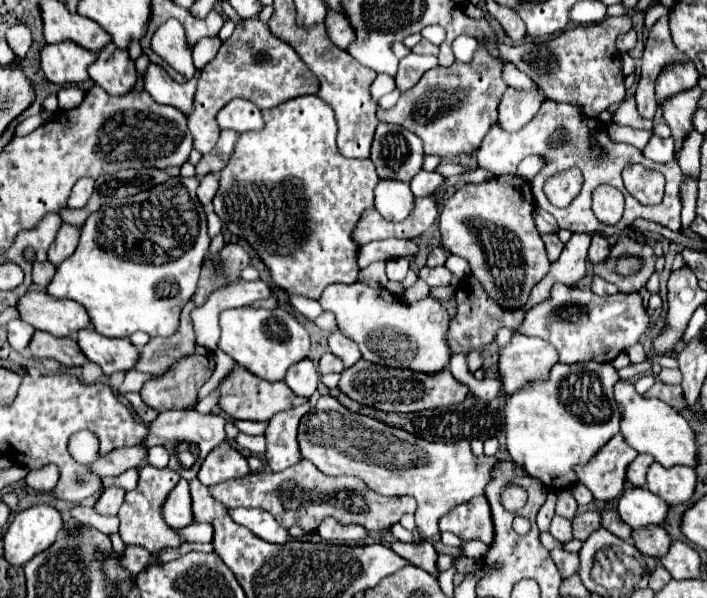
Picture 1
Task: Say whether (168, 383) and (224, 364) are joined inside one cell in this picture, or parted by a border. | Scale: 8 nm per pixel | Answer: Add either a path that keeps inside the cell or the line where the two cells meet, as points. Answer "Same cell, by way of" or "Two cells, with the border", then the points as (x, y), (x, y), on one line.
Two cells, with the border (197, 402), (200, 388), (211, 378), (215, 370), (215, 363), (212, 361), (211, 357)

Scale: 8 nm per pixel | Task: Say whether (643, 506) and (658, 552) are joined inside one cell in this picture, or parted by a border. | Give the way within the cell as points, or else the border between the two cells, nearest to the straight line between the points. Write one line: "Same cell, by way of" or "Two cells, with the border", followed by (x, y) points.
Two cells, with the border (633, 530), (638, 529), (638, 527), (658, 525), (663, 526)

